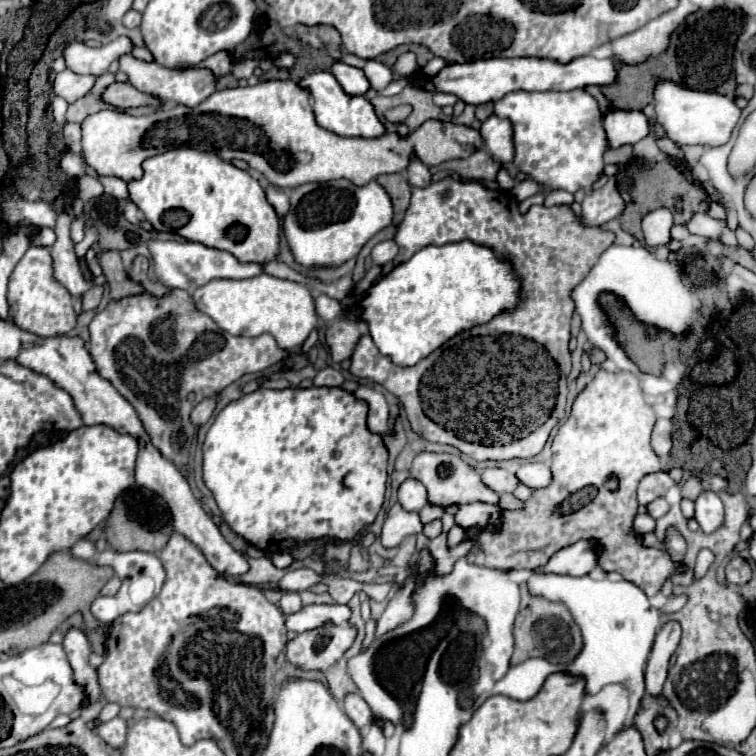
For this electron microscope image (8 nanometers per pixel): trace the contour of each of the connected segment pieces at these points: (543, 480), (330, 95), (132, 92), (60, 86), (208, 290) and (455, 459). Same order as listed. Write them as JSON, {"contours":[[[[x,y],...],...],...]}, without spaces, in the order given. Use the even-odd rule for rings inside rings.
{"contours":[[[[528,462],[518,470],[518,480],[530,488],[544,488],[552,482],[552,472],[548,464],[540,464],[540,462]]],[[[316,71],[310,74],[308,78],[300,80],[300,86],[308,88],[310,94],[314,96],[314,112],[316,112],[316,122],[338,134],[338,136],[360,136],[360,138],[380,138],[382,134],[386,134],[386,128],[382,124],[382,120],[378,118],[374,106],[370,100],[366,100],[364,96],[350,96],[342,90],[342,86],[338,84],[338,80],[334,78],[334,74],[328,71]]],[[[110,84],[104,88],[100,94],[100,100],[118,108],[118,110],[128,110],[134,106],[160,106],[160,102],[152,102],[148,94],[140,94],[132,84]]],[[[66,68],[56,74],[52,86],[58,96],[66,98],[66,102],[74,102],[74,100],[82,98],[84,94],[88,94],[88,90],[94,86],[94,82],[96,82],[96,76],[76,74],[70,68]]],[[[258,274],[246,280],[216,278],[200,286],[194,294],[196,306],[204,310],[214,322],[234,336],[260,336],[264,332],[272,334],[280,348],[302,346],[310,332],[318,326],[318,314],[314,298],[304,284],[280,280],[270,274]]],[[[422,452],[414,458],[414,464],[410,468],[410,476],[420,480],[428,490],[428,502],[436,506],[452,506],[452,504],[470,504],[470,502],[486,502],[486,504],[498,504],[500,496],[490,490],[480,474],[468,466],[460,456],[454,454],[434,454],[434,452]]]]}

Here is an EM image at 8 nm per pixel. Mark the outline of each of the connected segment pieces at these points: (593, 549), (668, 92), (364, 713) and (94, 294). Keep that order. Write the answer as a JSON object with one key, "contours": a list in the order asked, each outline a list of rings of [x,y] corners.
{"contours":[[[[578,540],[572,546],[558,550],[550,562],[544,566],[544,572],[568,574],[568,576],[584,576],[594,566],[598,566],[600,544],[594,540]]],[[[660,82],[654,90],[656,114],[662,124],[666,136],[676,144],[706,144],[706,146],[722,146],[730,140],[734,126],[740,120],[742,110],[730,96],[722,96],[718,92],[700,92],[676,86],[674,82]]],[[[348,694],[348,696],[344,698],[344,710],[346,710],[348,718],[350,718],[358,728],[368,726],[368,724],[372,722],[372,710],[370,710],[370,706],[364,702],[364,698],[358,696],[358,694]]],[[[94,286],[88,292],[84,292],[82,294],[82,310],[94,310],[102,300],[102,292],[104,292],[104,286]]]]}

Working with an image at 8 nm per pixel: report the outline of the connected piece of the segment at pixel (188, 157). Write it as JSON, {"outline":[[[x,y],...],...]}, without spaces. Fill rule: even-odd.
{"outline":[[[176,148],[168,150],[164,154],[148,158],[144,164],[144,176],[140,180],[128,182],[128,192],[130,200],[144,212],[146,220],[152,224],[154,230],[168,232],[168,212],[178,214],[178,210],[184,210],[184,214],[190,214],[190,222],[186,226],[176,226],[176,234],[180,234],[186,240],[200,242],[210,248],[220,248],[230,254],[234,254],[240,262],[256,262],[256,264],[266,264],[278,258],[280,252],[280,220],[272,208],[272,204],[266,200],[266,192],[258,184],[256,178],[252,178],[248,172],[232,166],[230,162],[220,160],[216,154],[200,152],[194,148]],[[230,226],[238,226],[244,232],[244,238],[234,242],[226,236],[226,230]]]}

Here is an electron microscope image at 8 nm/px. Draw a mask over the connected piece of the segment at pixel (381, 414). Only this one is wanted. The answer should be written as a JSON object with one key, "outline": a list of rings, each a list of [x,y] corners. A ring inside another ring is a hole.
{"outline":[[[360,386],[356,392],[354,392],[358,398],[366,400],[368,406],[370,406],[370,412],[368,412],[368,428],[376,434],[386,434],[388,432],[388,420],[390,420],[390,410],[388,410],[388,404],[384,400],[384,396],[380,392],[376,392],[374,388],[368,388],[368,386]]]}

